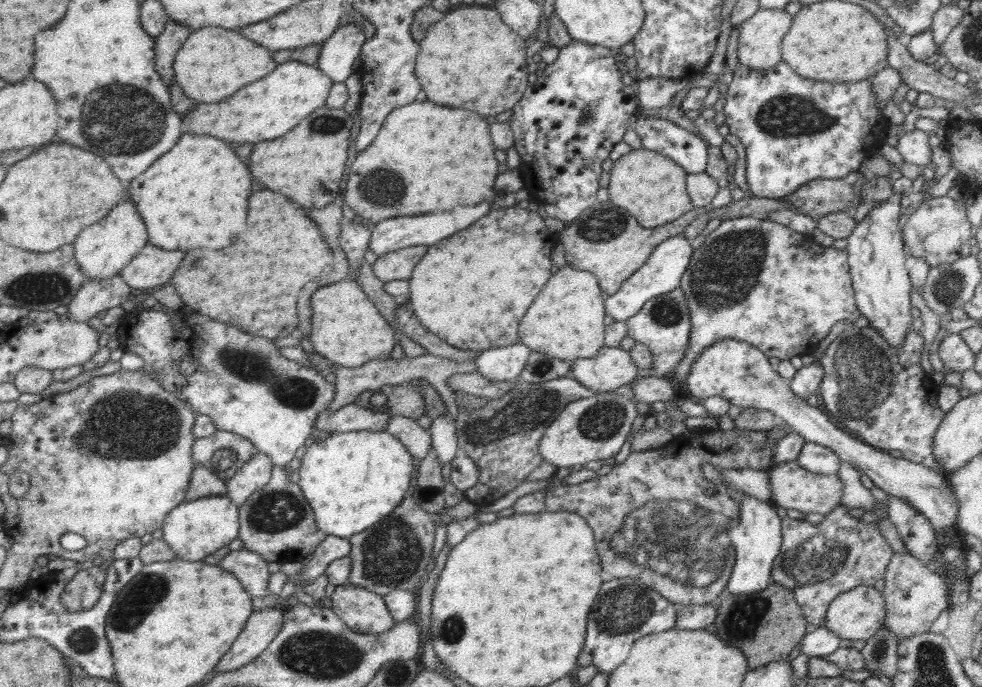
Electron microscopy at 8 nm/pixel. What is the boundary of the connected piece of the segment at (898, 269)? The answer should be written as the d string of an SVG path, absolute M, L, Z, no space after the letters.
M892 194L886 202L872 205L864 220L858 222L848 236L845 248L856 305L868 319L868 326L880 331L890 345L904 343L913 319L910 314L911 279L905 266L902 237L905 209L901 197L901 194Z

